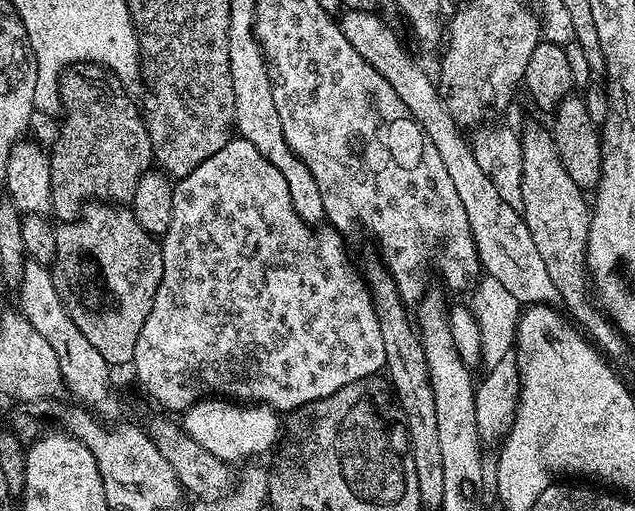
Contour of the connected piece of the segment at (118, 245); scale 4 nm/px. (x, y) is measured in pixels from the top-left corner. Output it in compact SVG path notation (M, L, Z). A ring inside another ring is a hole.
M88 203L74 221L62 222L55 234L57 251L50 271L57 295L61 303L65 303L65 311L69 311L81 335L85 335L85 339L89 339L89 343L93 343L93 347L105 355L108 365L130 366L137 347L137 335L141 335L145 319L149 319L149 311L161 283L163 251L160 242L143 230L130 208L119 203Z

